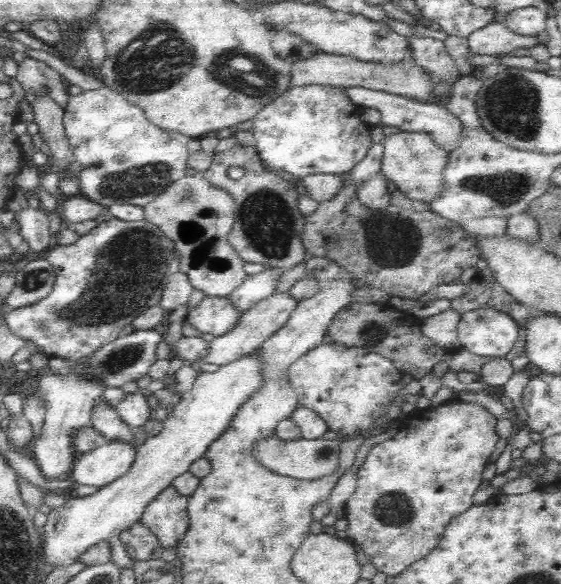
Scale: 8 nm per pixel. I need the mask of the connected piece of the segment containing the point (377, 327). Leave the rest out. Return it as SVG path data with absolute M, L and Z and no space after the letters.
M354 300L332 319L327 335L335 343L378 353L378 355L390 359L398 372L406 373L414 380L420 380L432 373L438 364L449 364L452 357L462 349L458 340L446 348L438 346L427 336L424 336L422 323L423 319L419 319L410 310L397 309L388 303L363 303Z

